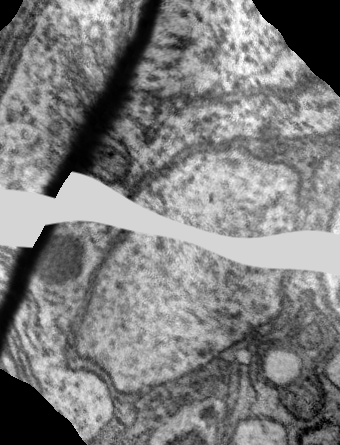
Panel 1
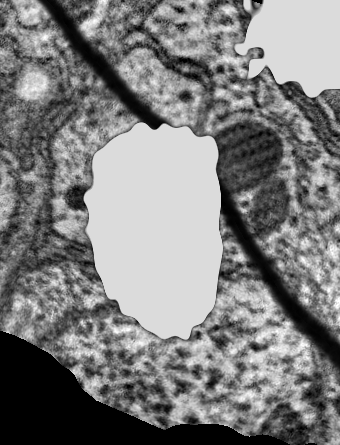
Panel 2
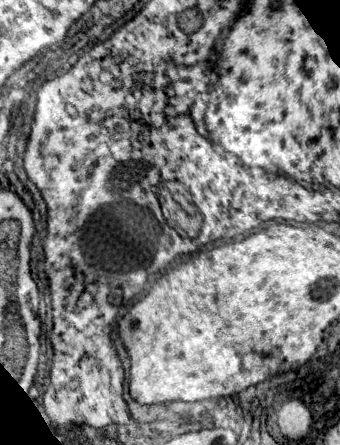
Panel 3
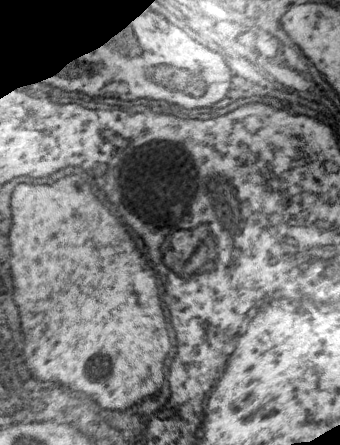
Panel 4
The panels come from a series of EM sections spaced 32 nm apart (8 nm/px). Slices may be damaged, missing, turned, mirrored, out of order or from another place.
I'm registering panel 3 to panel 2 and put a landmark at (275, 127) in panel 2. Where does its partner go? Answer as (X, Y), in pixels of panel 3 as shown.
(79, 251)

